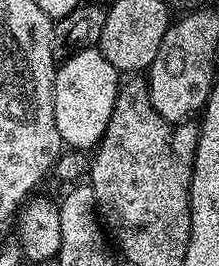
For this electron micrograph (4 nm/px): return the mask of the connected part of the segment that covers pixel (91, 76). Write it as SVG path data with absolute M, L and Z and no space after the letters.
M83 47L75 50L71 59L61 60L60 66L54 72L54 116L56 129L60 133L63 144L70 149L95 148L102 142L108 129L108 121L112 117L112 109L116 105L118 88L120 86L120 73L104 57L104 53L97 47Z

